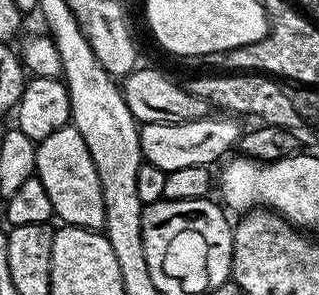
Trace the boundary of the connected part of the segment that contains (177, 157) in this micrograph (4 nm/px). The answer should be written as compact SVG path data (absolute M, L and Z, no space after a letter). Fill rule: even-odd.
M206 117L186 123L146 123L141 127L141 158L165 172L187 169L187 165L209 167L216 159L224 160L237 146L243 127L233 117Z

